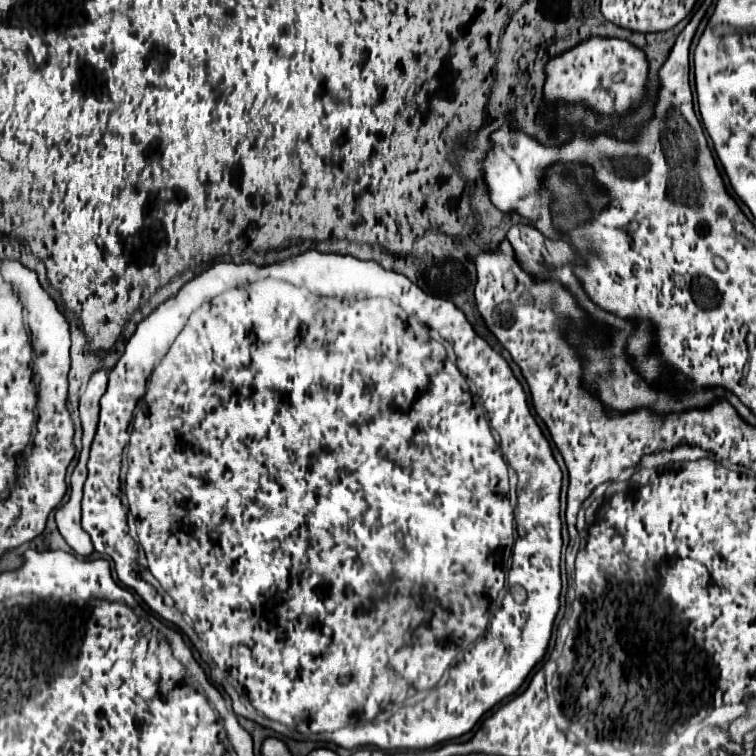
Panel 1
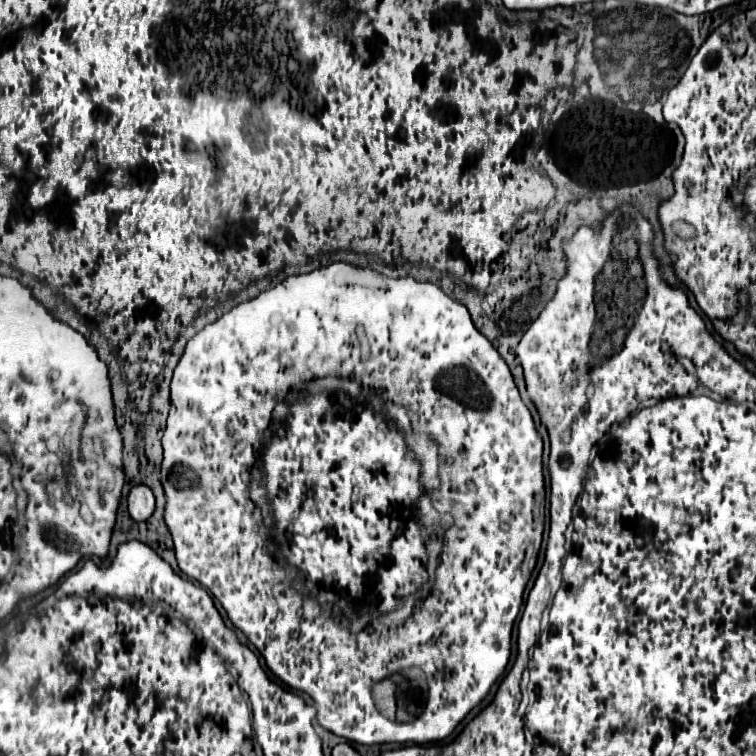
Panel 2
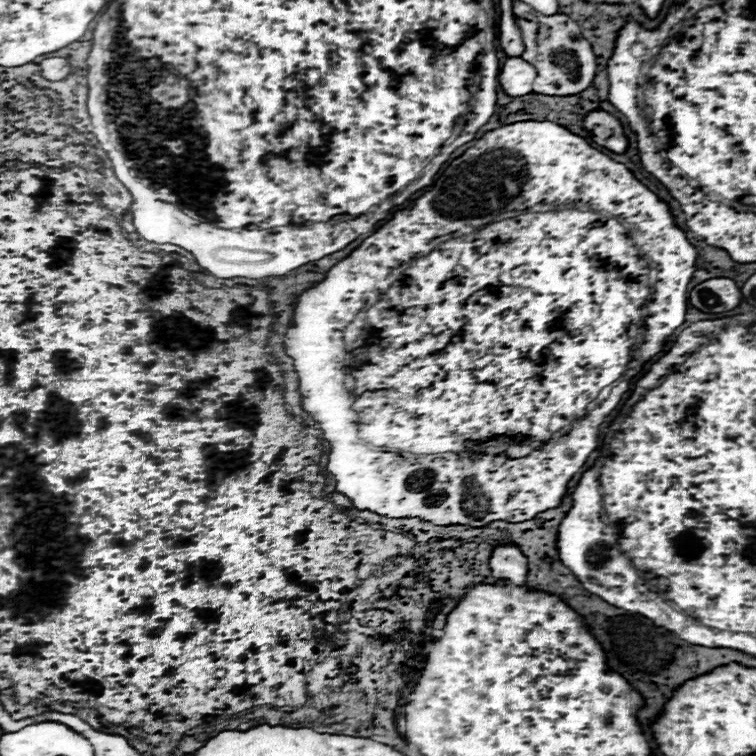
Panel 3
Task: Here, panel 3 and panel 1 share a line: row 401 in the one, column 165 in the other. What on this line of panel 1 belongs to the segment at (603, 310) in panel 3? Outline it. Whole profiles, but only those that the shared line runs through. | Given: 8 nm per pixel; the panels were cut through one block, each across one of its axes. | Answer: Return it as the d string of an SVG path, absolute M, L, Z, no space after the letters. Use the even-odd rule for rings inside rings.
M308 250L308 252L304 252L304 254L292 256L292 258L284 260L284 262L270 264L270 266L256 266L256 264L250 264L250 262L246 262L246 264L224 264L224 262L218 262L218 264L214 264L210 270L206 270L204 274L196 276L194 280L190 280L190 282L178 292L178 296L174 296L174 298L176 298L176 300L170 298L170 300L166 300L164 304L160 304L150 316L146 316L146 318L138 324L136 332L132 334L132 338L128 340L128 344L126 344L126 348L124 348L124 354L120 356L120 360L116 362L116 366L110 370L108 390L106 390L106 394L104 394L102 400L100 400L100 422L98 422L98 430L96 430L96 436L94 436L94 442L92 442L92 450L90 450L90 460L88 460L88 480L86 480L86 484L84 484L84 500L82 500L81 518L81 526L84 528L84 532L88 532L88 536L92 538L94 550L96 550L98 554L106 554L108 558L112 558L120 582L122 582L126 588L132 588L132 590L148 604L150 610L160 612L160 608L164 606L162 612L160 612L160 616L162 616L164 620L172 622L181 632L184 632L188 636L194 648L199 651L202 661L208 664L211 679L214 682L220 682L223 690L231 698L232 708L234 708L234 712L236 712L238 716L244 716L244 718L248 718L248 720L254 720L255 723L265 728L272 729L278 734L297 740L323 740L324 733L325 739L331 738L335 743L348 748L348 750L358 748L358 746L376 746L376 748L380 748L380 750L400 750L400 748L404 748L404 750L424 750L424 748L432 748L432 746L436 746L436 744L440 744L440 742L446 742L446 740L452 740L452 738L458 738L458 736L470 732L470 730L474 728L474 724L482 718L482 714L488 712L490 708L494 708L500 700L512 696L512 694L522 686L522 682L524 682L526 676L532 672L532 668L544 658L546 648L548 648L548 642L550 642L554 618L556 618L558 608L560 608L560 548L562 548L562 534L560 534L560 528L562 528L562 524L560 524L560 486L562 486L562 472L560 472L560 466L556 464L556 460L554 460L554 456L552 456L552 450L550 450L548 440L544 438L540 426L534 424L534 418L530 416L532 412L530 412L530 408L528 408L526 394L524 394L520 382L516 380L516 376L512 374L508 362L506 362L500 354L496 354L496 352L488 346L488 342L482 340L482 338L474 332L474 328L470 326L470 322L466 320L466 316L462 314L462 310L458 310L450 300L428 296L428 294L424 294L414 282L410 282L406 276L388 272L388 270L384 270L384 268L382 268L378 262L374 262L374 260L368 260L368 262L366 262L366 260L358 260L358 258L354 258L354 256L320 254L320 252L316 252L316 250ZM266 278L272 278L272 280L286 280L286 282L290 282L290 284L304 286L304 288L308 288L310 292L314 292L314 294L318 294L318 296L332 296L332 298L342 298L342 300L350 300L350 298L352 298L352 300L354 300L354 298L368 298L368 296L386 296L386 298L394 300L396 304L400 304L402 308L406 308L406 312L410 312L410 316L418 316L418 322L424 324L424 328L428 330L428 336L426 336L426 340L424 340L424 336L422 336L422 338L420 338L420 344L396 344L396 340L392 340L392 342L390 342L390 350L386 350L386 348L388 348L388 342L374 342L374 340L364 340L360 346L358 346L358 344L354 346L354 342L350 344L350 340L352 340L352 338L350 338L350 332L326 332L326 334L324 334L324 332L316 332L316 340L318 340L318 342L324 342L324 344L314 344L314 336L278 336L278 332L262 332L262 328L278 328L278 324L270 324L270 320L262 320L262 316L258 316L258 308L254 308L254 300L258 300L258 296L254 296L254 288L246 288L246 286L248 286L248 284L254 284L254 282L258 282L258 280L266 280ZM466 376L474 382L478 394L482 396L482 400L484 400L484 404L486 404L486 410L488 410L490 422L486 420L486 410L482 410L482 400L478 398L478 394L474 392L474 388L470 388L470 380L466 380ZM141 398L142 404L144 404L144 410L140 410L140 412L134 416L132 434L128 434L128 426L130 426L130 420L132 420L132 412L134 412ZM490 424L492 424L492 428L500 434L500 448L502 448L502 452L500 452L500 448L498 448L498 442L496 442L494 436L492 436ZM126 444L128 444L128 456L126 456L126 462L128 462L128 474L126 474L126 498L128 498L128 508L120 504L120 496L118 496L118 492L120 492L120 468L122 468L122 455L124 448L126 448ZM502 454L506 456L508 464L510 464L510 466L516 470L516 474L518 474L518 506L516 506L514 514L513 508L510 506L510 500L508 500L508 468L506 468L506 462L504 462ZM128 510L130 510L130 514L136 518L138 544L146 550L148 570L150 570L152 576L160 582L160 586L172 596L174 608L176 608L178 612L174 612L174 608L168 608L166 604L156 602L156 600L154 600L154 598L156 598L156 596L154 596L154 594L156 594L154 588L152 588L146 580L140 580L140 568L138 568L138 562L136 562L136 560L138 560L136 544L134 544L134 540L128 536ZM514 518L516 518L518 538L516 538L516 544L514 544L514 554L512 554L512 560L514 560L514 562L512 562L512 568L510 568L510 572L508 572L508 584L510 584L510 586L512 586L512 584L520 584L520 586L526 590L528 596L526 596L524 604L516 604L514 598L512 598L510 594L506 594L500 612L496 612L494 618L490 620L490 602L492 602L492 600L498 596L498 592L504 588L504 578L506 578L506 570L508 570L508 568L506 568L506 558L508 558L508 550L513 546L516 535ZM466 646L470 646L470 648L464 652L462 660L460 660L458 664L454 664L452 668L448 668L448 666L462 654L462 650L464 650ZM446 670L448 670L448 680L446 680L444 684L438 686L438 682L442 680L442 676L444 676ZM390 710L394 710L394 714L392 714L388 720L376 720L382 712L390 712Z

